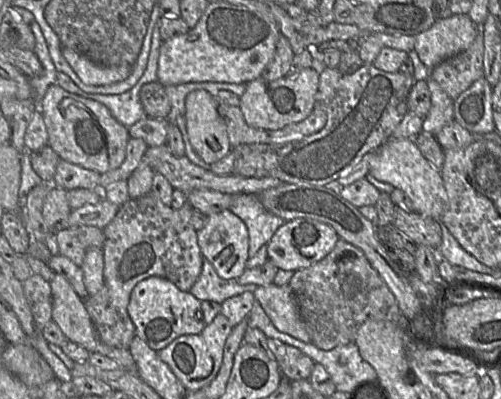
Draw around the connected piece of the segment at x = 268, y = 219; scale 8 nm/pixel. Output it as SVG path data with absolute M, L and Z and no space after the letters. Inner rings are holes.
M254 194L233 195L229 210L247 226L249 258L254 257L261 247L267 245L277 229L286 222L266 210Z

